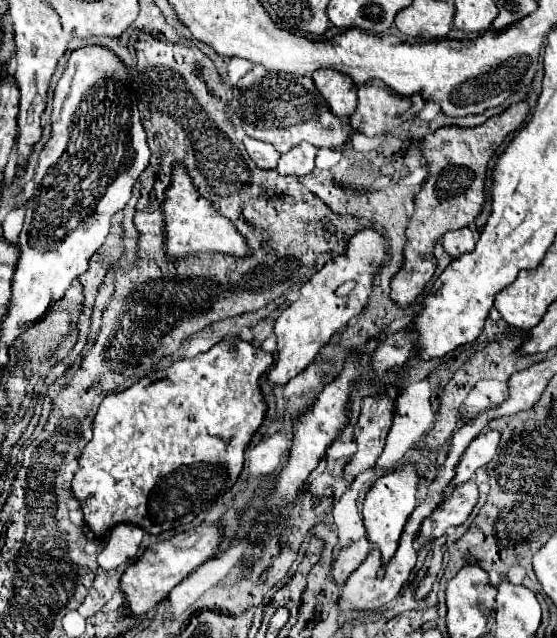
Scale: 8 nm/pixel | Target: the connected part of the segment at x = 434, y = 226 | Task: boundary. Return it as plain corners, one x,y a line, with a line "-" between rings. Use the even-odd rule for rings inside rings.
519,101
519,103
513,103
511,107
507,107
503,113
491,117
483,125
477,125
477,127
471,127
471,129
465,129
465,127
441,127
435,133
429,133
419,141
419,151
427,161
427,177
423,181
421,191
415,195
415,213
409,219
407,229
405,229
405,235
407,235
407,245
403,249
405,263
403,263
401,271
391,279
391,299
399,307
409,307
417,299
417,295
421,295
421,291
425,289
427,281
433,277
433,273
435,273
433,247
443,237
443,233
449,231
449,229
461,229
461,227
471,225
477,219
477,215
481,213
481,207
483,207
483,201
485,201
483,199
483,185
485,185
487,165
489,165
491,157
495,155
497,147
503,143
503,139
509,133
515,133
519,129
519,125
525,121
527,111
529,111
527,103

